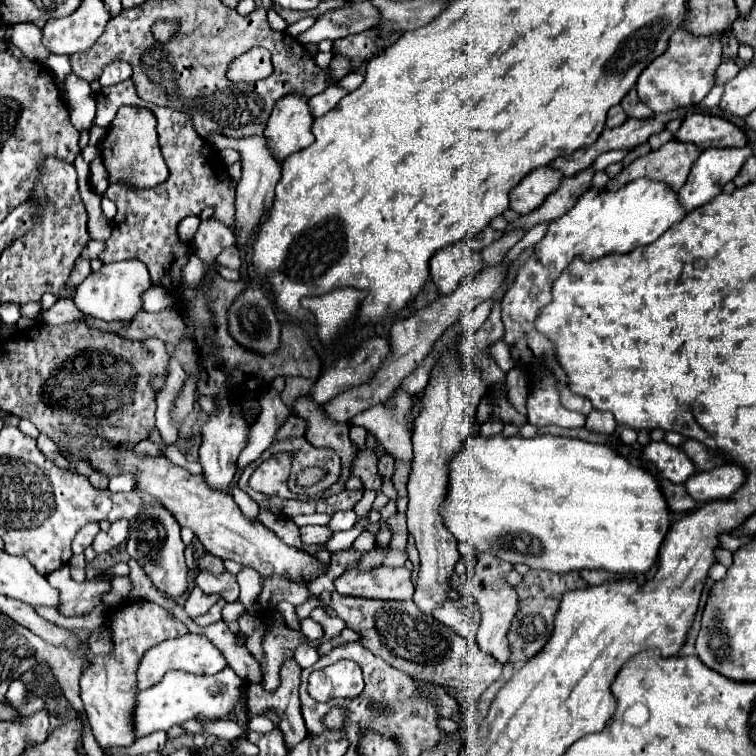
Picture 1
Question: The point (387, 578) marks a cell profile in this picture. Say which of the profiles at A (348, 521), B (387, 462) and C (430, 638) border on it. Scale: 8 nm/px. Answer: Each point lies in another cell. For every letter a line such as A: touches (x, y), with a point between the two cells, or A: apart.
A: apart
B: apart
C: touches (371, 598)

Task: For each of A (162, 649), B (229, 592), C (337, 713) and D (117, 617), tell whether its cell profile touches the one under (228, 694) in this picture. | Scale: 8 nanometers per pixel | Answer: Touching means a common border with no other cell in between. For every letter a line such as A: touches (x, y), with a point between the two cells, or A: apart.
A: touches (184, 671)
B: apart
C: apart
D: touches (134, 715)

